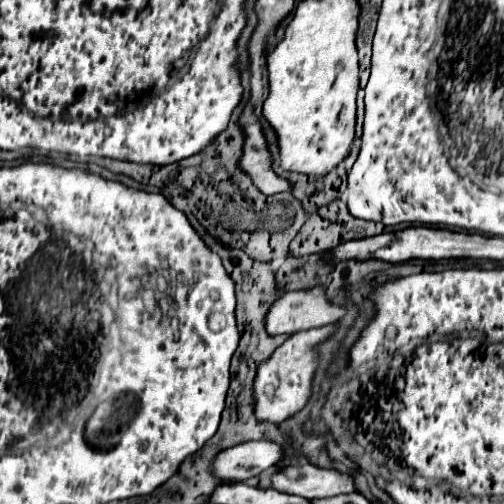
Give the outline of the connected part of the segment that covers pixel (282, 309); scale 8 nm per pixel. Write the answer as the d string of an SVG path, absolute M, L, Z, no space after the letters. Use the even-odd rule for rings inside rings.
M322 288L284 292L266 312L264 328L270 336L294 334L310 328L320 328L344 316L344 308L332 306Z

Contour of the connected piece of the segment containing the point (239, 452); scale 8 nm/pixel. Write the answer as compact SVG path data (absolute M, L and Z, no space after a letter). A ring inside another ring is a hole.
M242 442L218 452L214 462L210 464L210 472L220 480L244 482L252 476L258 476L262 470L272 468L280 460L282 448L274 442Z

